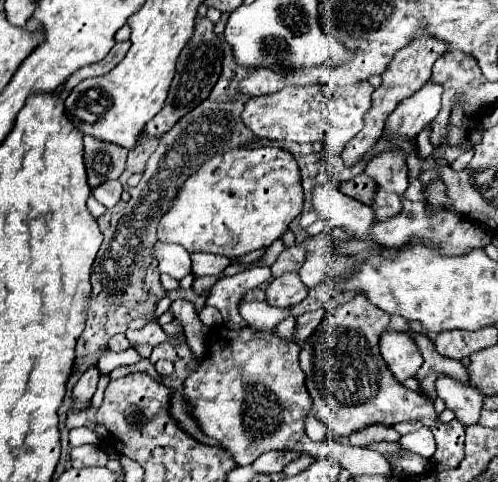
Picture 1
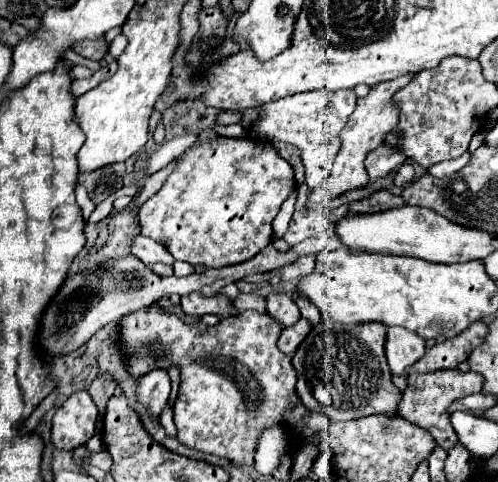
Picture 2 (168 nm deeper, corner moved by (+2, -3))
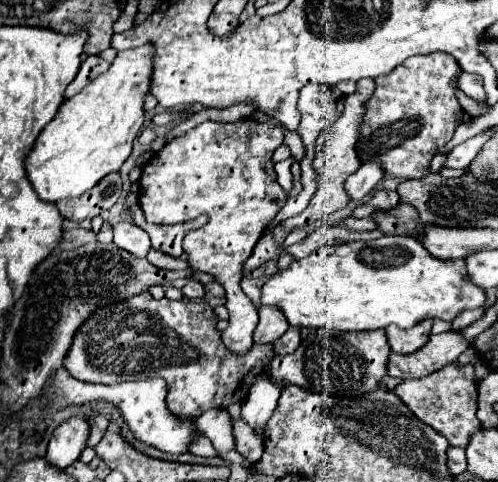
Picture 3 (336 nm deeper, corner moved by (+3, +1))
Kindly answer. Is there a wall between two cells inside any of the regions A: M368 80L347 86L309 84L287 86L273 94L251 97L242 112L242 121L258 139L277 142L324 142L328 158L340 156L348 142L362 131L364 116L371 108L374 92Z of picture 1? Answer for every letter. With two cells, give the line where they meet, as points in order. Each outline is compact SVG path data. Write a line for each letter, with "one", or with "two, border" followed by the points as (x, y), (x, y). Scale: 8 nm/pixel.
A: one

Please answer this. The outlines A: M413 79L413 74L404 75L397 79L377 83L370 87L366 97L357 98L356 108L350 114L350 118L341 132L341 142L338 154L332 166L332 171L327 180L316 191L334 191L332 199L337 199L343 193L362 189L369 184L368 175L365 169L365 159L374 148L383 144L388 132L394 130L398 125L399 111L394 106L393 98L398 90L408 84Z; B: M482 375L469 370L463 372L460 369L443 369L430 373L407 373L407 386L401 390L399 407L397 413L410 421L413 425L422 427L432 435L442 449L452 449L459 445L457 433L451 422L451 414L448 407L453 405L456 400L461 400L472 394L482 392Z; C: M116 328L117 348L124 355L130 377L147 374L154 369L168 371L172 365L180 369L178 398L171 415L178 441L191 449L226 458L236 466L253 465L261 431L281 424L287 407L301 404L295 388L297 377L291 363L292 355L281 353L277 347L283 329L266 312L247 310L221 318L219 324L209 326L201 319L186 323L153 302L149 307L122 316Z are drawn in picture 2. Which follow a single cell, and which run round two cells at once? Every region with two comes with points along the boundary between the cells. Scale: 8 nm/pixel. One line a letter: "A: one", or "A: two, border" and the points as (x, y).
A: one
B: one
C: one

